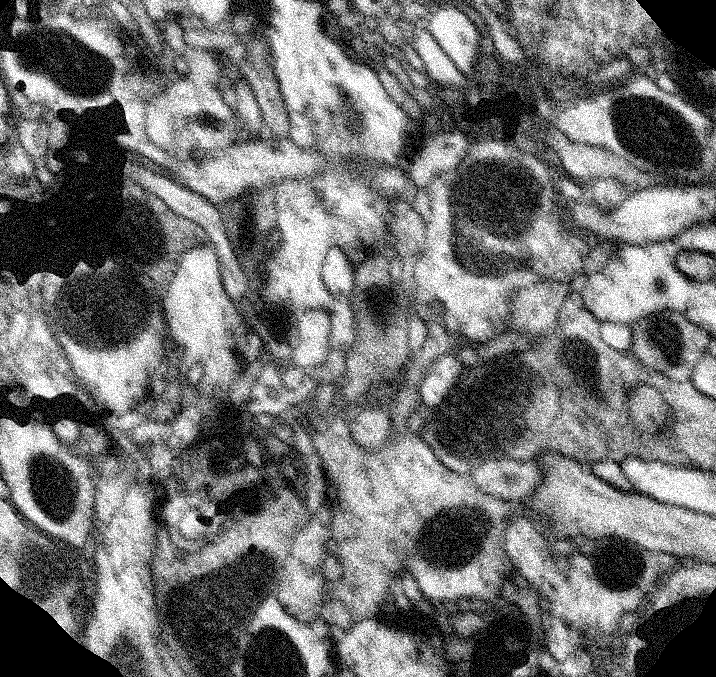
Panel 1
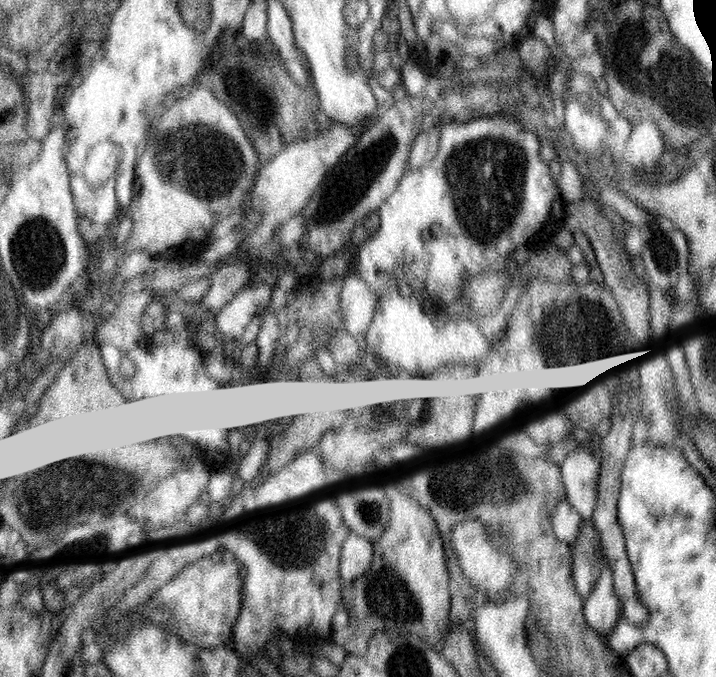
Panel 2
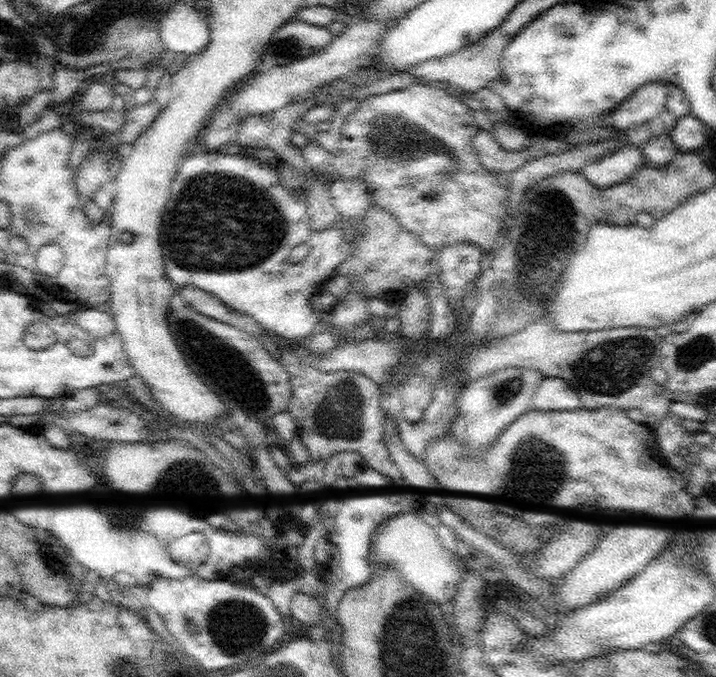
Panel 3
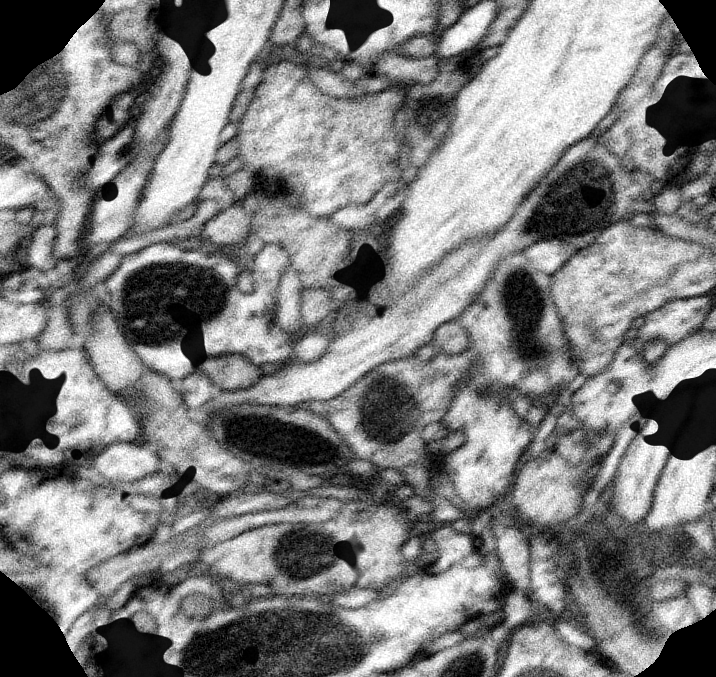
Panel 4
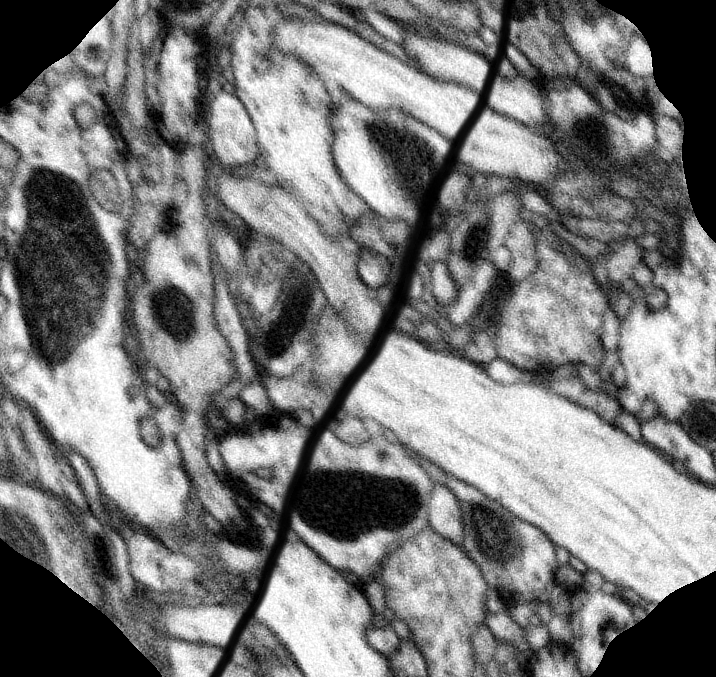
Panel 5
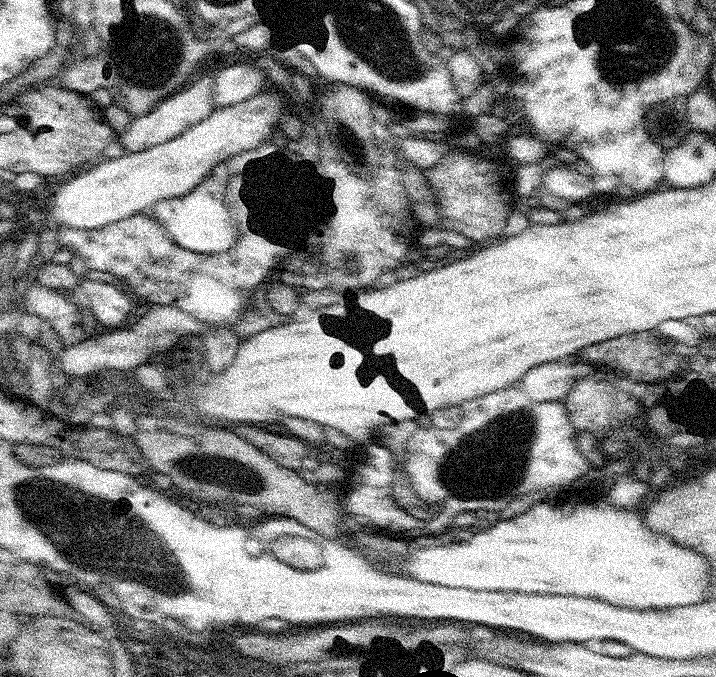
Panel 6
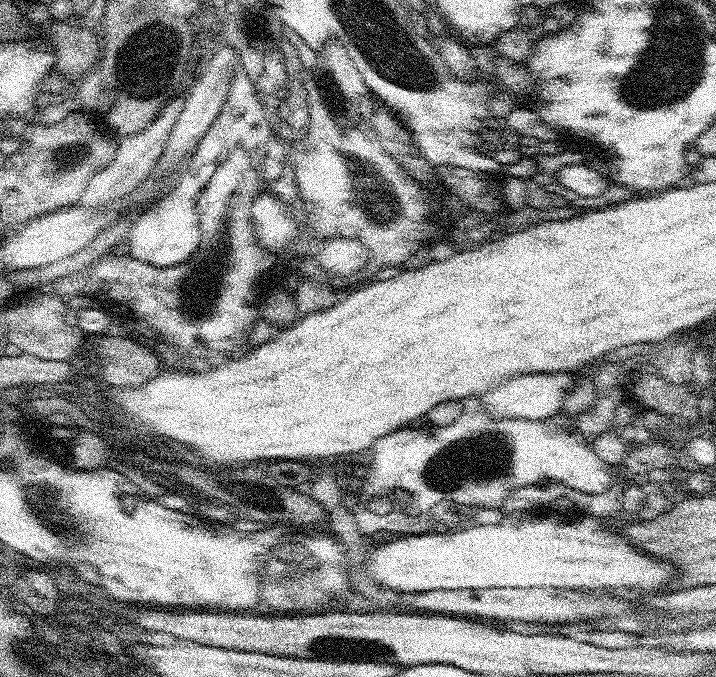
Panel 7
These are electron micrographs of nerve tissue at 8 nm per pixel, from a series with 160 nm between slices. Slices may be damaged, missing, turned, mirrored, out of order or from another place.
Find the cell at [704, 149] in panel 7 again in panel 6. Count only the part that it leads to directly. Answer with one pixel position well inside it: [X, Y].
[705, 110]

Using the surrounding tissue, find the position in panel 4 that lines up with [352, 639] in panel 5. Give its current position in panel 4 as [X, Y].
[659, 354]

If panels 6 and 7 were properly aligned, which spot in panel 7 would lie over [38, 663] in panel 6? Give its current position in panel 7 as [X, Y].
[21, 652]

